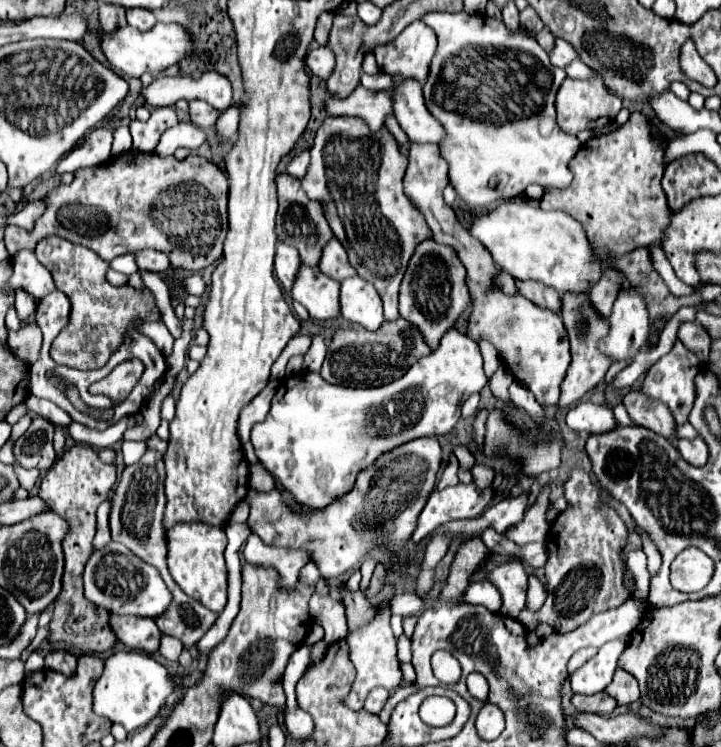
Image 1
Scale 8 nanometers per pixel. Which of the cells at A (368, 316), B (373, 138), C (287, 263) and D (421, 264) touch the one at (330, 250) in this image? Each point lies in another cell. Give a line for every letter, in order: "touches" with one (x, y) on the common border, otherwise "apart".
A: touches (347, 277)
B: touches (347, 255)
C: apart
D: apart

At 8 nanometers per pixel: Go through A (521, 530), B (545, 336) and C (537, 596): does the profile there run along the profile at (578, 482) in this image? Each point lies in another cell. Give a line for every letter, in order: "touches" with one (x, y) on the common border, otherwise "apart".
A: touches (547, 532)
B: apart
C: touches (543, 601)

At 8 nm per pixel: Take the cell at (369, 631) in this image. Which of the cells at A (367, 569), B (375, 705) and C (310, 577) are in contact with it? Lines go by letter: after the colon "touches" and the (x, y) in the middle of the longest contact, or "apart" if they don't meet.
A: apart
B: touches (374, 688)
C: apart

